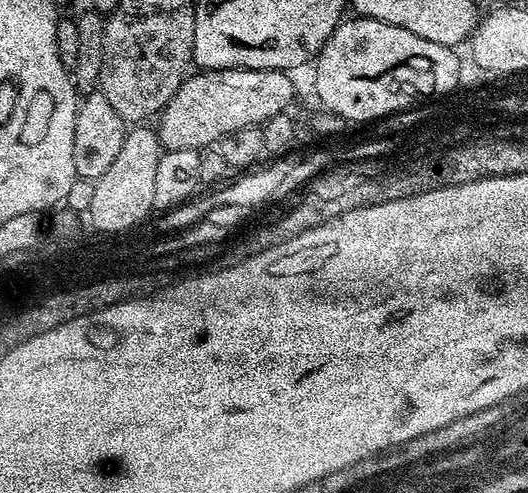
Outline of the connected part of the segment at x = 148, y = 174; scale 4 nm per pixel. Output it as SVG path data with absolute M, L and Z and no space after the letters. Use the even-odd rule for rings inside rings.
M136 126L136 128L125 135L122 142L122 150L118 150L118 158L114 158L114 163L106 169L106 174L94 182L94 198L90 202L86 213L87 219L92 219L92 224L97 233L100 234L124 234L135 224L140 224L148 215L154 212L152 203L154 202L154 174L158 171L158 158L161 154L160 141L157 133L148 129L148 126Z

